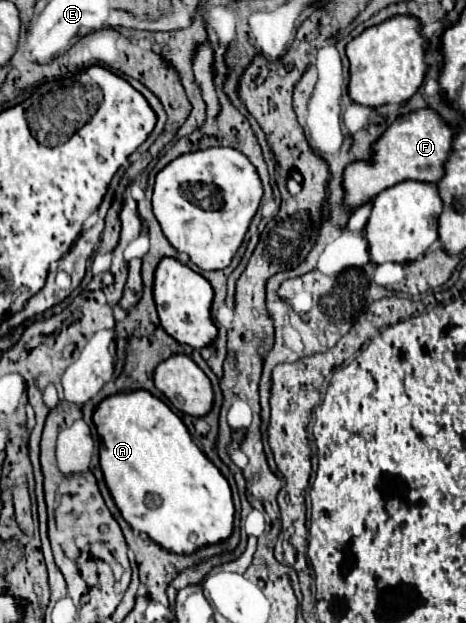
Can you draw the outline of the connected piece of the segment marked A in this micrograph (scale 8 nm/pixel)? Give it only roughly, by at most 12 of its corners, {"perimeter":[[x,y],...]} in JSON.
{"perimeter":[[147,390],[101,400],[105,484],[177,554],[231,536],[231,488]]}

